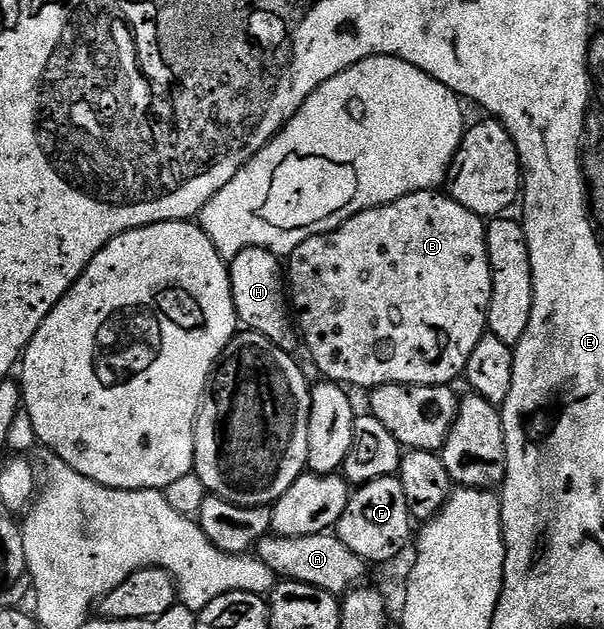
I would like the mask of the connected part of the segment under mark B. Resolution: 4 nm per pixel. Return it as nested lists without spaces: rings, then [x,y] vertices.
[[[421,189],[417,193],[408,193],[399,199],[395,199],[386,205],[380,205],[374,209],[368,209],[362,213],[356,213],[351,219],[347,219],[347,223],[340,225],[335,231],[330,233],[320,233],[311,239],[307,239],[303,243],[299,243],[299,247],[295,247],[293,253],[287,257],[287,297],[291,302],[291,313],[295,318],[295,324],[299,330],[300,340],[307,348],[307,354],[317,364],[318,374],[324,380],[336,381],[342,387],[350,387],[349,385],[358,385],[364,391],[372,391],[380,387],[380,385],[447,385],[452,386],[456,377],[460,378],[467,367],[467,359],[471,359],[471,351],[475,351],[475,347],[479,347],[479,339],[487,336],[489,327],[489,308],[491,307],[491,291],[493,290],[493,276],[491,275],[491,263],[487,255],[487,235],[485,234],[487,225],[479,215],[475,215],[471,211],[467,211],[467,207],[463,207],[459,203],[455,203],[455,199],[451,199],[444,192],[434,191],[432,189]]]

